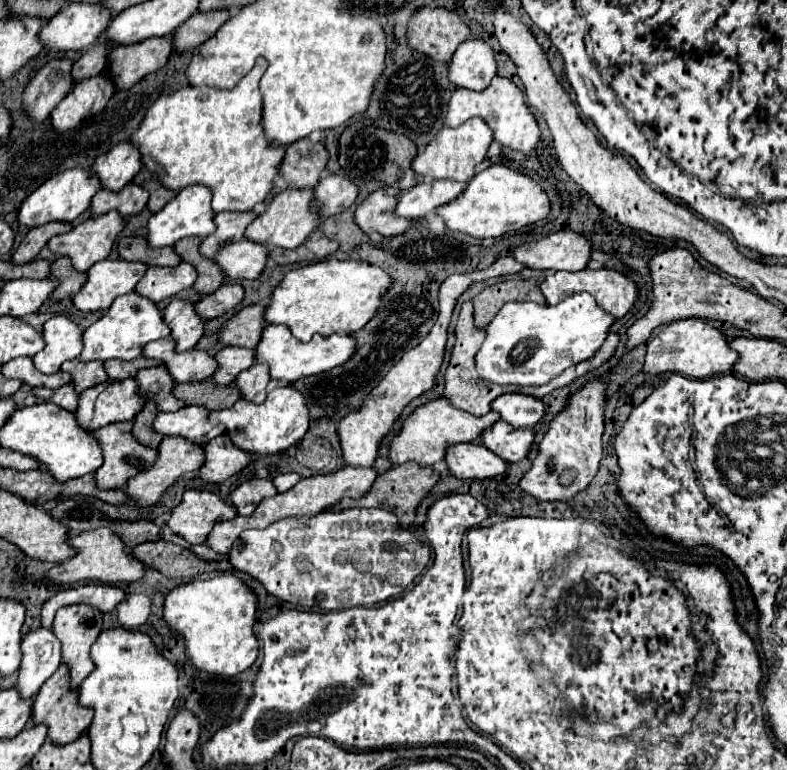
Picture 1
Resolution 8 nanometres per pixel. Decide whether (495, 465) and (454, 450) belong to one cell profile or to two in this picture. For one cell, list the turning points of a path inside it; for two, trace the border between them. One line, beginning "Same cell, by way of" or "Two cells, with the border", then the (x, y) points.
Same cell, by way of (481, 467), (460, 451)

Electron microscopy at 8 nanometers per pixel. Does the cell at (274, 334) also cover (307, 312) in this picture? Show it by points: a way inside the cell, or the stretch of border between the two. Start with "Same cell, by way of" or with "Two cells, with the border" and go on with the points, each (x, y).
Two cells, with the border (268, 324), (288, 325), (291, 333), (302, 342), (311, 341), (316, 334), (329, 336), (338, 332), (341, 335), (354, 335)

